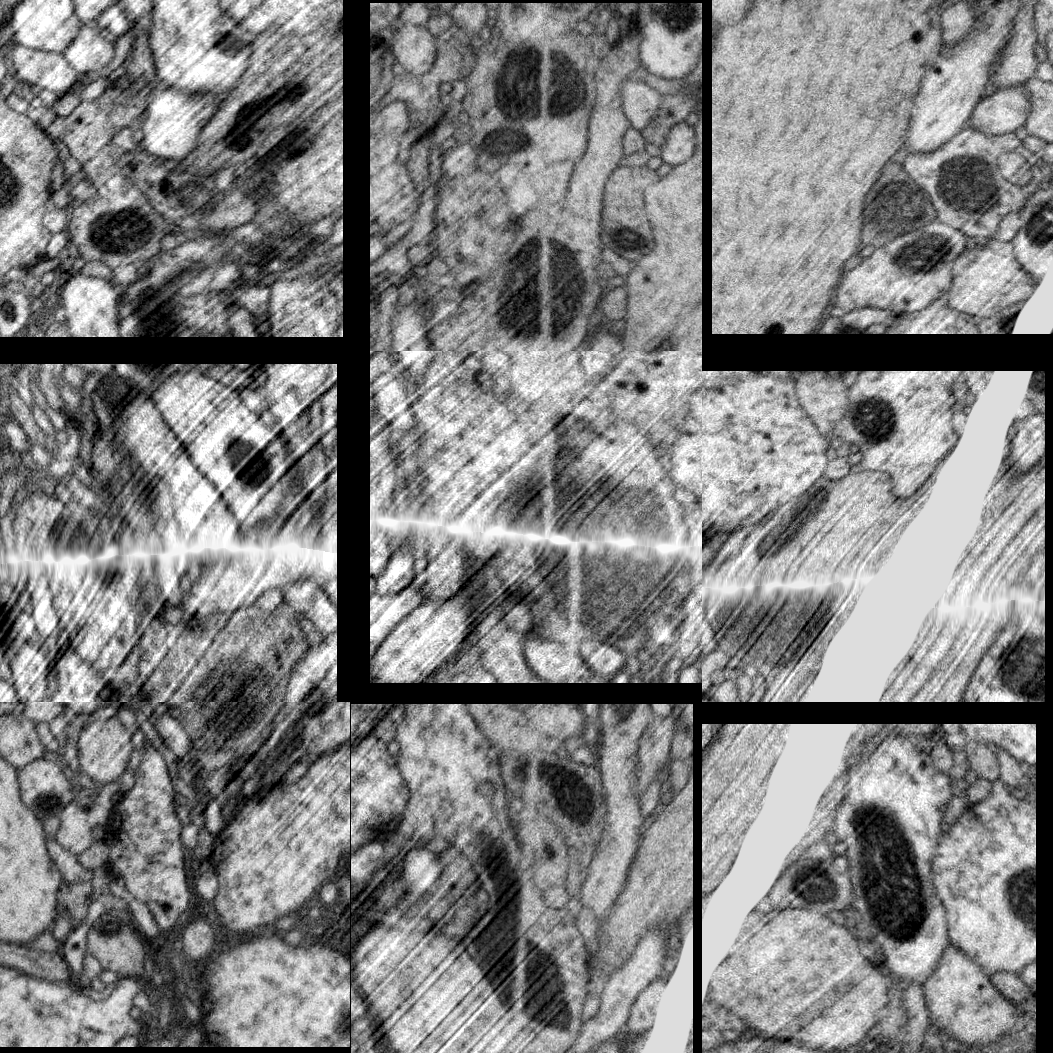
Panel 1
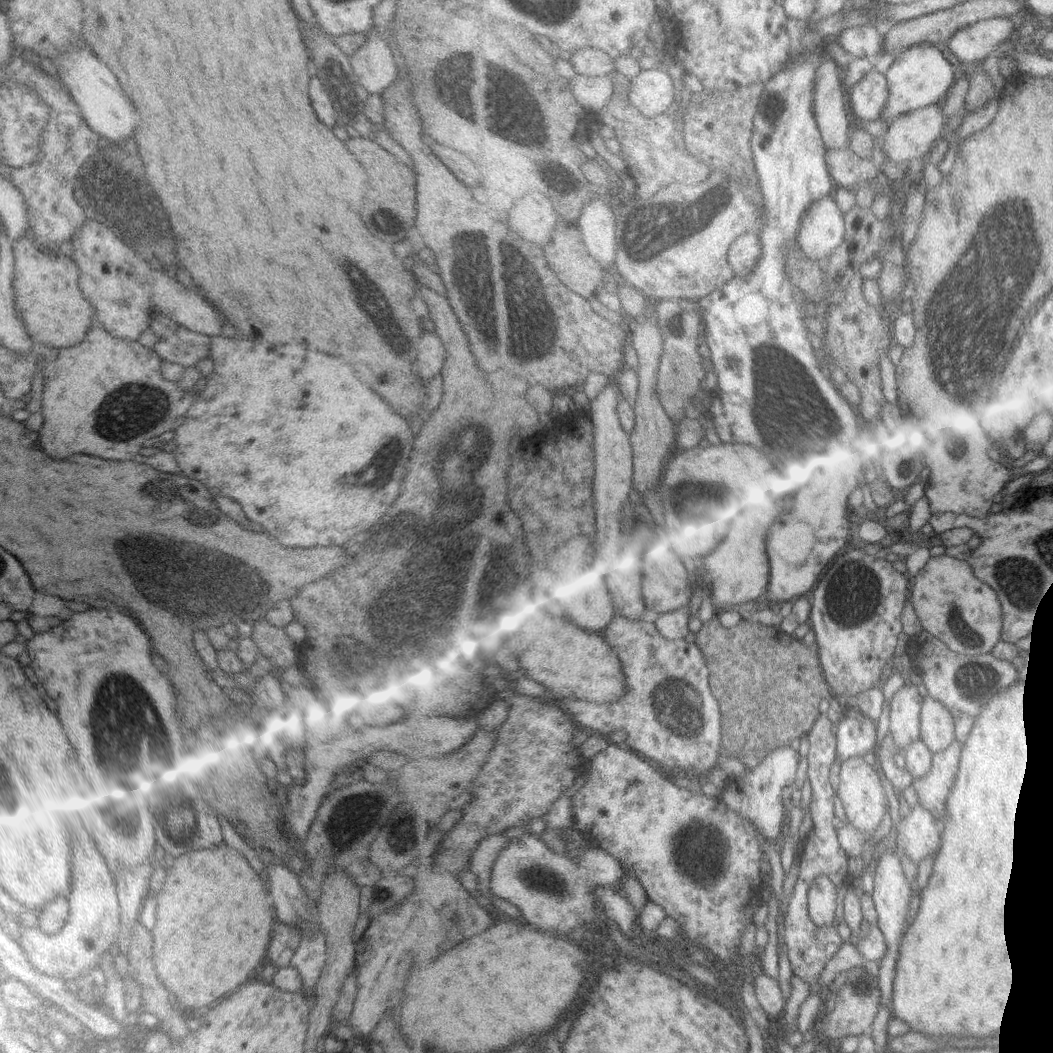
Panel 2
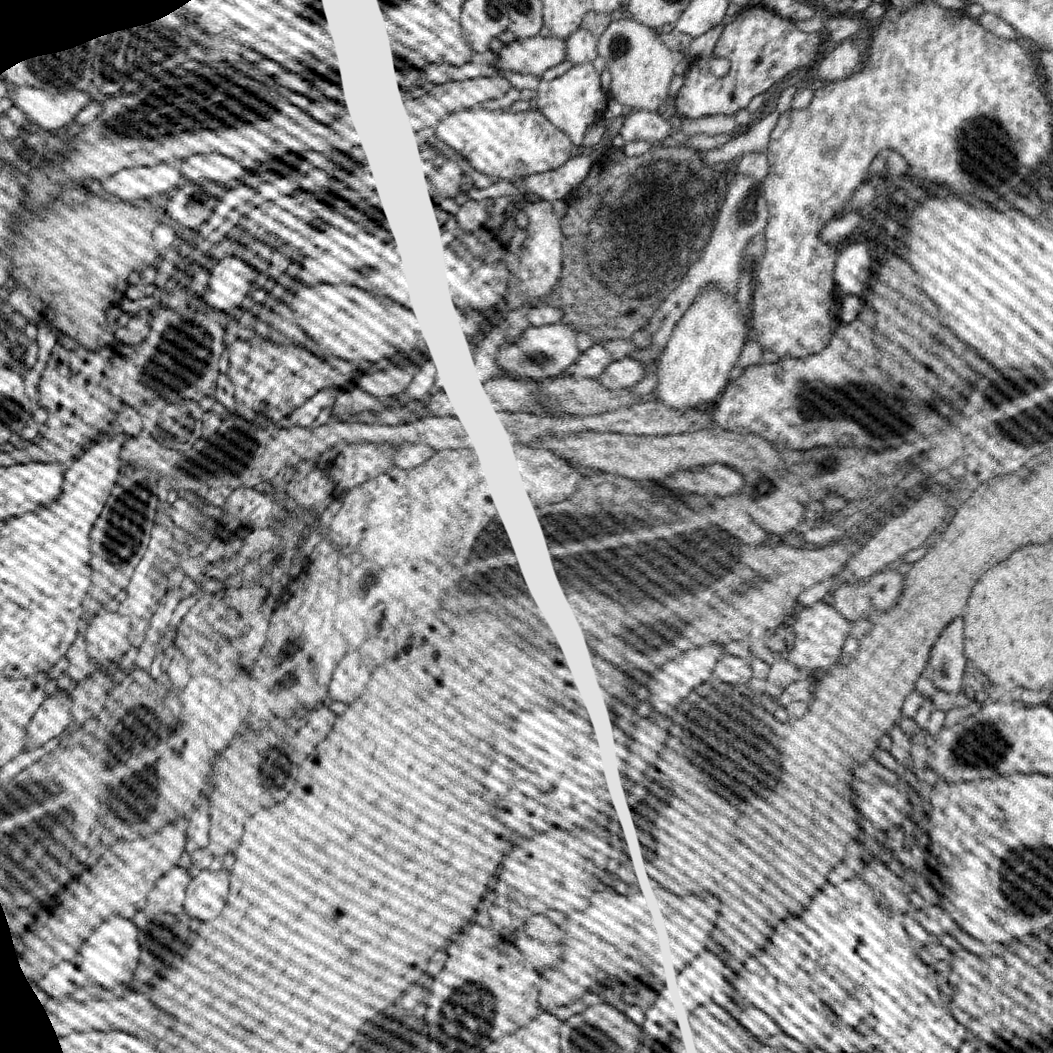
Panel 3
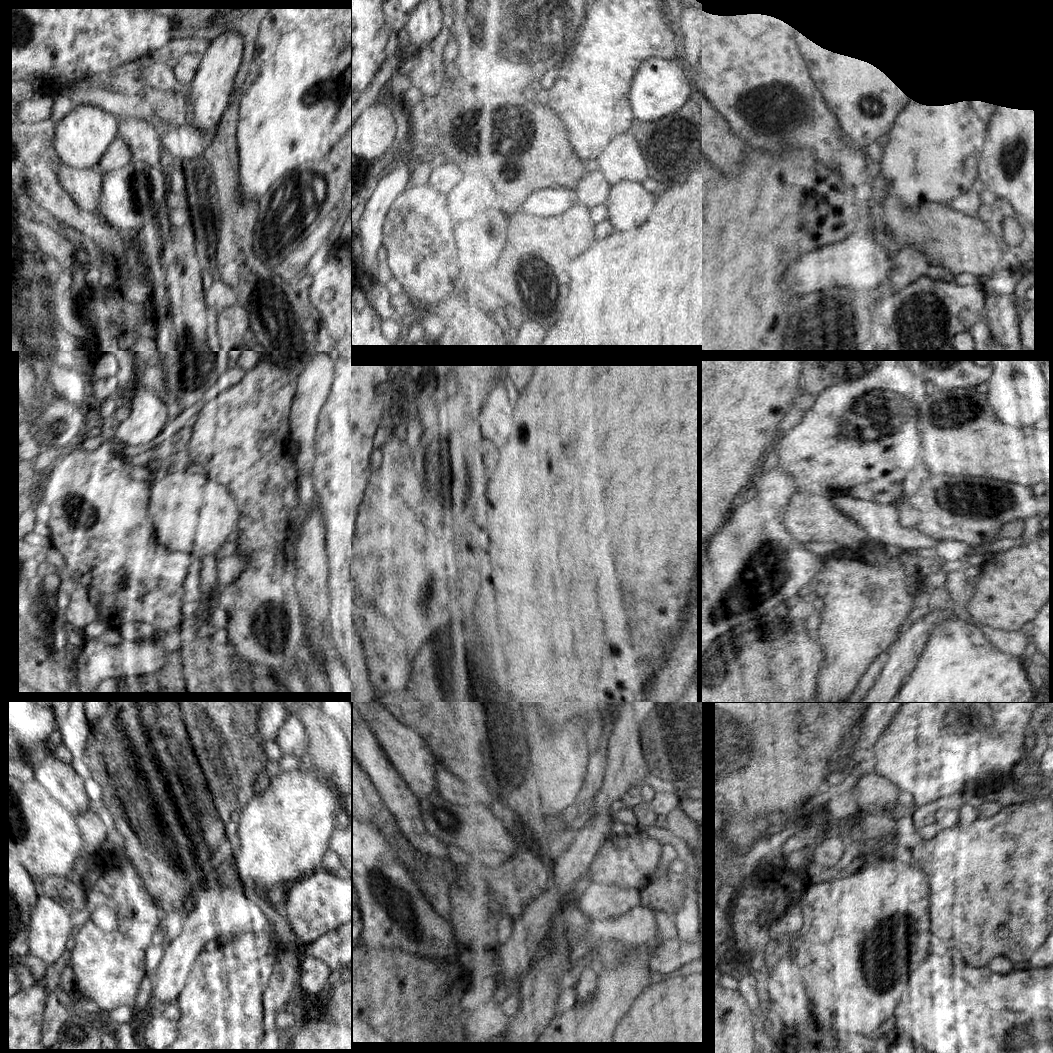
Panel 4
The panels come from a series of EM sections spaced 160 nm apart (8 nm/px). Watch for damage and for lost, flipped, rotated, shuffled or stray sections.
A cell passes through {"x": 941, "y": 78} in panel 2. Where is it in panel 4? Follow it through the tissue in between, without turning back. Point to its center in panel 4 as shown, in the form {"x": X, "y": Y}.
{"x": 80, "y": 138}

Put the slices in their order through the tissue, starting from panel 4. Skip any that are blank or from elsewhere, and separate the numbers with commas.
4, 3, 1, 2

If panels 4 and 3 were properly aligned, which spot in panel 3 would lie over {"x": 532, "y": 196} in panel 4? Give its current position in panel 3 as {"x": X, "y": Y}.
{"x": 196, "y": 791}

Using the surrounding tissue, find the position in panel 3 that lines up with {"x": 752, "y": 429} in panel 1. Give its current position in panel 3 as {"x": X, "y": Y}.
{"x": 521, "y": 798}

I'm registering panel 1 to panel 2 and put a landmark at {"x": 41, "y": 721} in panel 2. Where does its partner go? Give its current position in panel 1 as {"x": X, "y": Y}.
{"x": 967, "y": 846}

